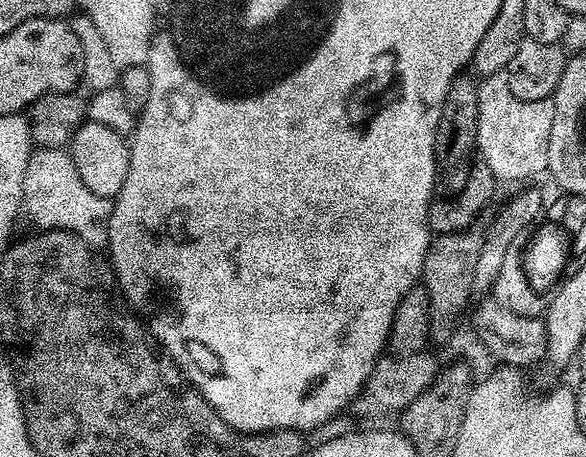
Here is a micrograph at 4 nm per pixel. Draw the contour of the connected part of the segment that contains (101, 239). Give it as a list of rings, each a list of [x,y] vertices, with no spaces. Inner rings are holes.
[[[66,149],[31,152],[28,171],[24,171],[21,208],[25,216],[30,216],[38,224],[39,230],[62,229],[76,235],[95,251],[105,250],[109,246],[111,198],[96,195],[84,187]]]

